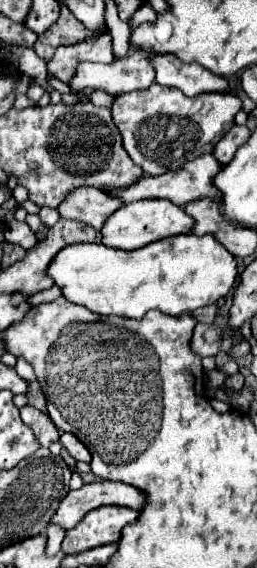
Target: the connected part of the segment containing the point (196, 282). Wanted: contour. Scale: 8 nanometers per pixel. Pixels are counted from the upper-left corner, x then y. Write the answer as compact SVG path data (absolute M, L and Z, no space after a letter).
M181 234L131 252L113 250L103 244L73 244L51 260L47 274L69 302L81 304L101 316L117 314L139 320L149 310L175 316L217 304L219 298L233 290L237 264L233 254L227 254L211 236Z

